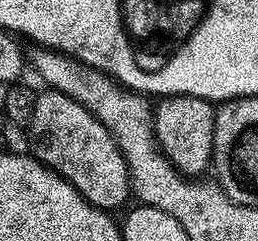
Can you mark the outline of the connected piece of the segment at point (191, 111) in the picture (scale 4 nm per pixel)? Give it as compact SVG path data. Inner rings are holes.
M176 95L161 98L153 106L154 138L170 164L187 178L194 179L211 168L215 106L211 102L192 95Z

